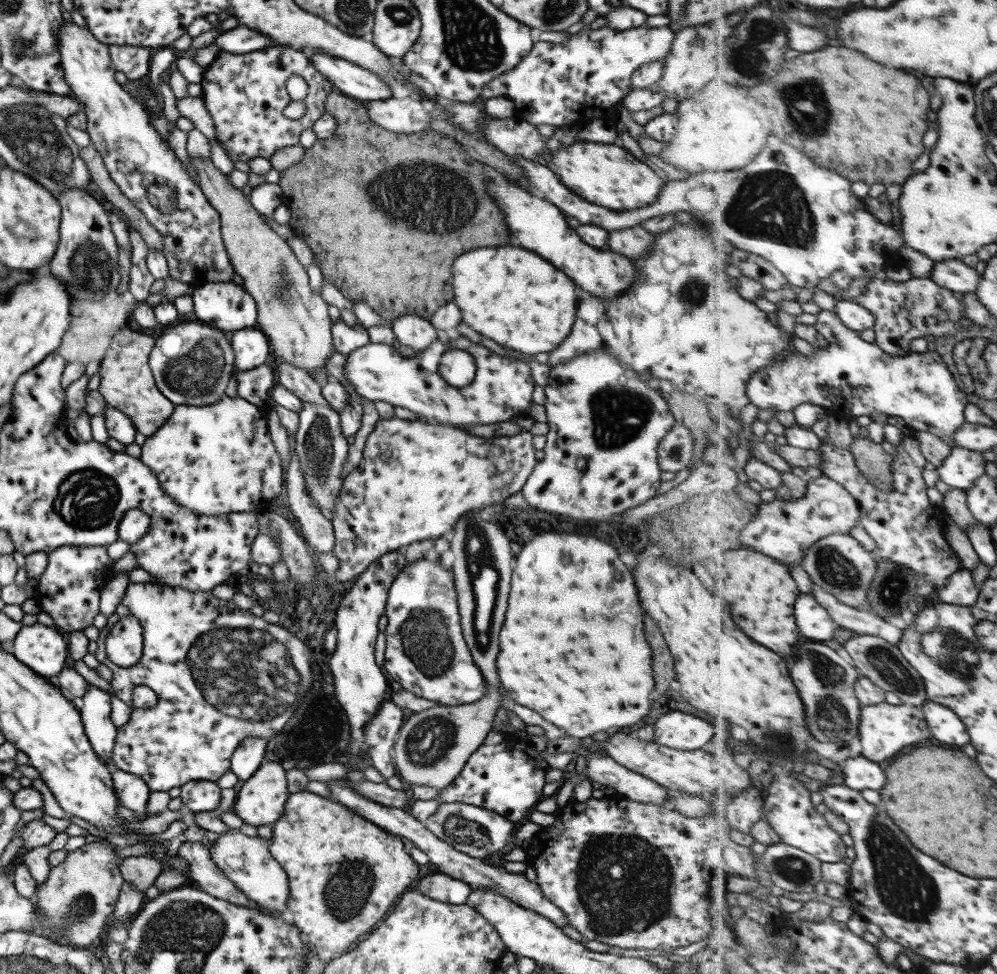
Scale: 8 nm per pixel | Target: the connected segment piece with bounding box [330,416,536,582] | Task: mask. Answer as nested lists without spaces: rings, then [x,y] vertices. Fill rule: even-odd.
[[[393,416],[389,419],[379,419],[375,423],[371,433],[367,435],[364,447],[362,448],[361,460],[357,463],[354,470],[351,470],[344,477],[341,489],[337,491],[337,495],[333,499],[333,506],[335,508],[334,511],[331,511],[330,523],[332,524],[334,534],[332,553],[339,562],[339,567],[334,570],[334,577],[337,582],[354,580],[355,576],[361,574],[371,562],[379,558],[382,554],[401,550],[408,544],[411,544],[411,542],[415,542],[415,540],[433,540],[433,538],[439,538],[443,532],[451,530],[453,524],[459,520],[459,516],[463,516],[467,510],[481,510],[481,508],[487,508],[487,506],[493,503],[503,502],[509,495],[521,490],[523,483],[529,477],[536,463],[535,456],[533,456],[535,449],[531,442],[532,435],[529,431],[521,431],[508,437],[483,438],[473,436],[463,428],[457,426],[435,422],[431,422],[431,424],[428,421],[417,419],[404,420]]]

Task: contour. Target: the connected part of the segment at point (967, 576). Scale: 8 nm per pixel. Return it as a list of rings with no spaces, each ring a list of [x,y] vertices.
[[[963,568],[954,574],[947,586],[943,586],[938,601],[959,606],[973,606],[979,594],[980,590],[977,588],[973,573]]]

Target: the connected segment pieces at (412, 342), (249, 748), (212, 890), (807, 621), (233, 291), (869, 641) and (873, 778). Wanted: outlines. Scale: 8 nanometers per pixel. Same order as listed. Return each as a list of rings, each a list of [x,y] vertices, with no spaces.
[[[403,314],[392,319],[390,329],[398,343],[409,346],[414,352],[423,352],[437,339],[431,323],[413,314]]]
[[[247,736],[232,753],[230,770],[239,782],[247,780],[264,761],[266,740]]]
[[[185,839],[177,848],[176,854],[179,854],[189,866],[189,883],[210,894],[213,898],[257,909],[259,913],[267,913],[267,915],[273,915],[273,917],[287,916],[286,912],[282,914],[281,912],[267,910],[267,908],[249,900],[243,892],[239,892],[223,872],[215,866],[215,863],[211,861],[209,852],[201,841],[187,841]]]
[[[801,594],[799,602],[795,606],[795,616],[799,622],[799,628],[803,630],[803,636],[813,640],[829,640],[835,632],[835,622],[829,616],[826,608],[823,608],[811,594]]]
[[[207,282],[188,291],[193,303],[191,317],[206,326],[225,332],[231,330],[250,329],[256,327],[255,301],[243,290],[241,285],[229,282]]]
[[[869,635],[849,638],[845,648],[862,677],[869,678],[885,691],[897,695],[902,704],[921,707],[929,702],[924,679],[921,674],[912,672],[911,663],[905,659],[897,645],[891,644],[885,638]]]
[[[857,756],[857,758],[846,758],[840,765],[843,768],[843,774],[845,774],[845,785],[855,788],[855,790],[865,790],[865,788],[871,788],[871,790],[879,790],[885,786],[887,782],[887,774],[885,770],[871,762],[869,758],[865,756]]]

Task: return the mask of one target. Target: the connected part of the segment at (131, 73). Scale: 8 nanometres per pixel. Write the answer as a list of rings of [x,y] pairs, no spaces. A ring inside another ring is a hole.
[[[108,45],[108,56],[113,68],[117,72],[122,72],[128,80],[146,80],[150,60],[149,49],[147,47]]]

